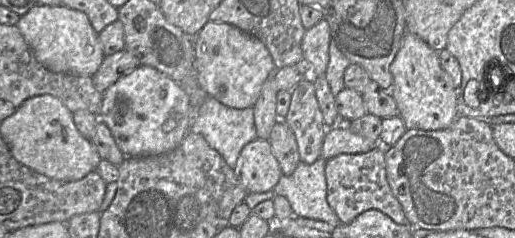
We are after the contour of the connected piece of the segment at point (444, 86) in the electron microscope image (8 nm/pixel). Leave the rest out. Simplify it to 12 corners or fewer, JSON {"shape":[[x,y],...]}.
{"shape":[[406,31],[390,94],[407,129],[443,130],[457,90],[438,52]]}

